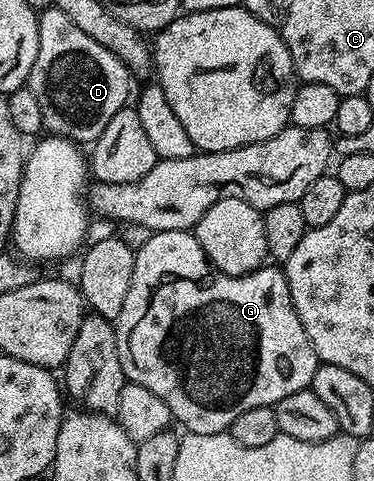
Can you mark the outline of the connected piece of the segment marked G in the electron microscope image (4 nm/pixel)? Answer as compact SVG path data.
M186 230L155 231L150 236L150 240L142 245L140 250L135 251L135 256L136 263L134 264L134 276L130 280L130 292L126 292L126 304L122 304L122 312L114 320L118 360L122 360L122 372L125 379L134 384L142 384L142 388L150 388L150 392L154 392L154 396L160 397L166 404L166 408L170 408L173 419L185 426L183 429L187 433L223 434L242 412L263 406L275 407L278 400L311 387L318 359L306 336L306 328L302 328L302 320L298 320L298 312L292 303L288 279L284 277L283 269L272 264L265 264L252 274L231 278L221 270L214 269L212 263L202 252L195 233Z

